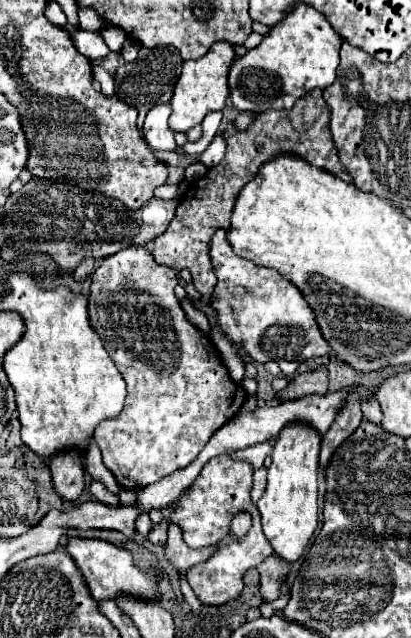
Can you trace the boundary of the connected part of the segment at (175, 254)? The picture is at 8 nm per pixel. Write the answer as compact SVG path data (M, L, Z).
M314 89L306 97L298 99L290 111L266 111L258 115L258 119L246 131L234 133L226 141L228 141L228 149L224 161L208 169L208 173L200 181L188 187L188 191L182 195L178 203L174 219L170 221L168 229L158 239L154 239L154 249L152 249L154 261L158 265L166 265L176 271L188 269L194 277L194 287L202 293L204 299L212 295L216 285L214 269L210 263L210 239L216 229L230 227L234 199L238 197L238 191L250 179L254 179L262 163L270 161L274 155L280 153L294 153L306 159L310 165L320 167L340 177L346 183L354 183L354 179L338 159L330 135L330 107L328 103L324 103L322 89Z

